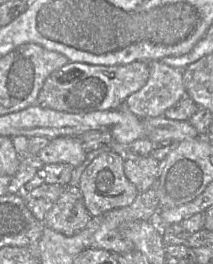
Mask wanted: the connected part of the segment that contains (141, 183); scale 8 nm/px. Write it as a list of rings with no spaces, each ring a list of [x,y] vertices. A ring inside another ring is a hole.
[[[124,156],[124,173],[138,193],[152,188],[159,177],[159,161],[149,156]]]

